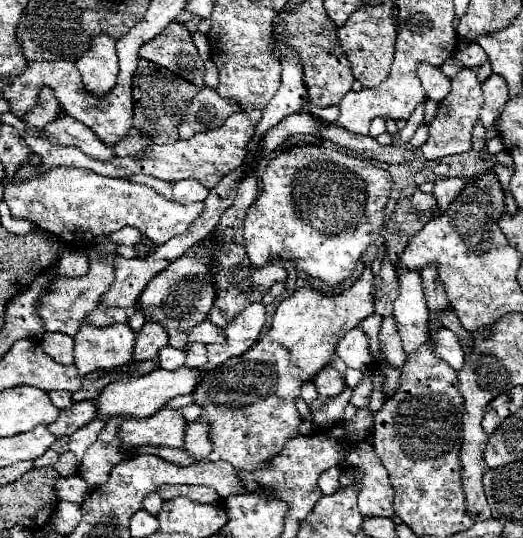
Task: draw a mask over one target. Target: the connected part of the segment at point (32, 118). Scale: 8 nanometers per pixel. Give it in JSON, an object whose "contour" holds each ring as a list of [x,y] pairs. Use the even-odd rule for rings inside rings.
{"contour":[[[44,87],[40,91],[40,97],[38,97],[38,105],[24,115],[24,121],[32,127],[38,127],[38,129],[44,129],[44,125],[56,121],[56,117],[62,115],[62,107],[60,103],[56,101],[52,89]]]}

